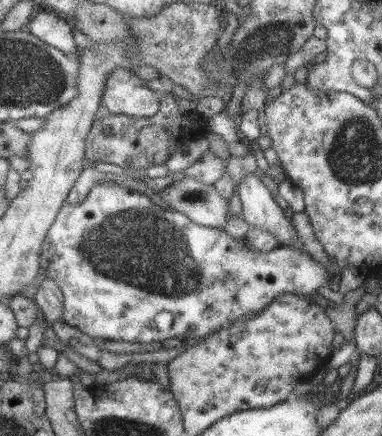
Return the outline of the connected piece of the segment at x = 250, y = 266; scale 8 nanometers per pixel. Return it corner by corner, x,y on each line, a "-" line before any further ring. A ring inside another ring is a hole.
103,181
101,183
95,183
90,188
85,198
75,204
64,203
57,212
55,220
47,234
41,242
41,252
39,252
39,265
43,269
43,273
47,279
51,279
59,291
63,293
63,310
62,321
67,325
73,326
81,331
82,334
88,335
95,341
97,339
121,341
124,344
127,343
151,343
151,341
163,341
170,337
175,339
188,339
190,342
195,338
203,337
203,335
209,335
215,330
226,327
230,321
236,321
237,317
241,315
250,314
263,310
271,301
273,297
277,297
279,293
291,293
296,296
307,297
307,295
317,287
331,287
331,270
325,270
325,267
315,262
311,255
303,250
300,245
299,248
293,248
293,246
279,246
275,249
267,251
267,253
261,253
261,251
253,251
246,243
239,245
238,239
233,239
227,235
224,230
217,228
208,228
204,225
196,224
191,221
183,213
179,213
169,207
159,207
149,197
144,194
128,189
121,185
105,185
-
167,312
171,314
172,323
170,328
161,330
155,325
155,315
157,313

